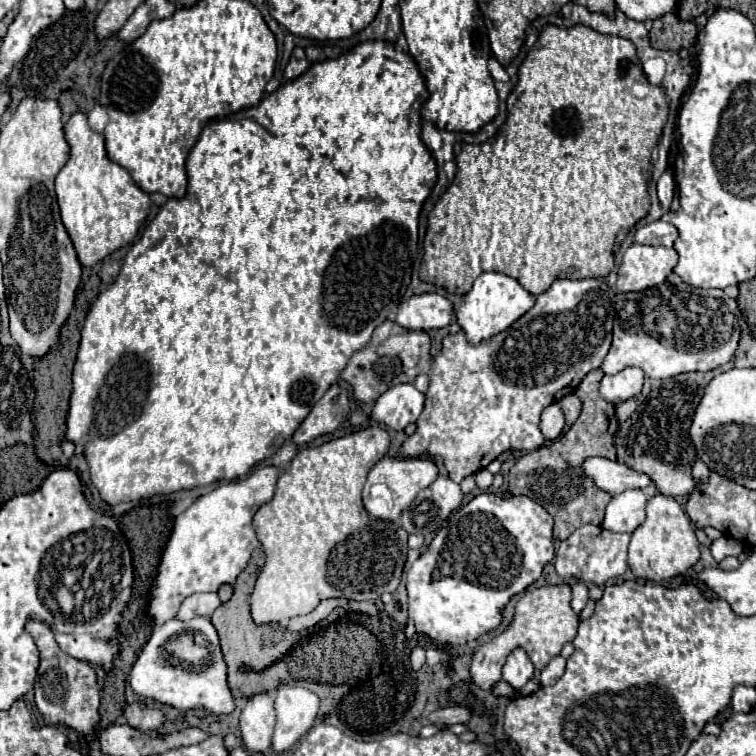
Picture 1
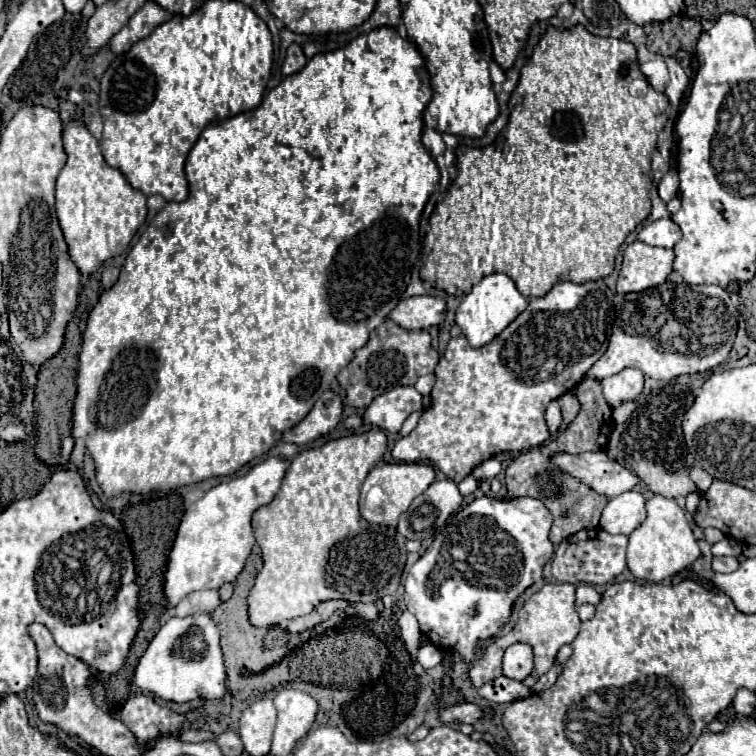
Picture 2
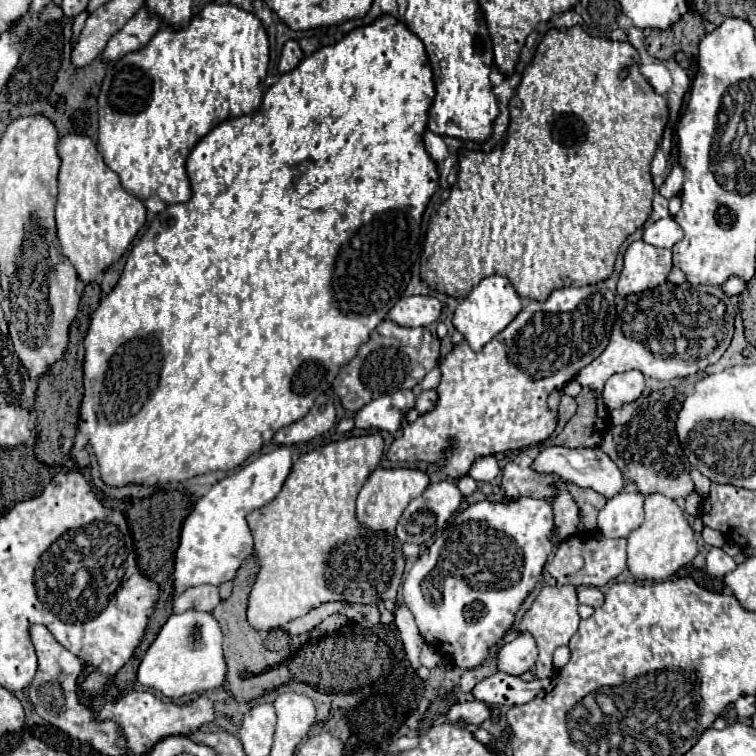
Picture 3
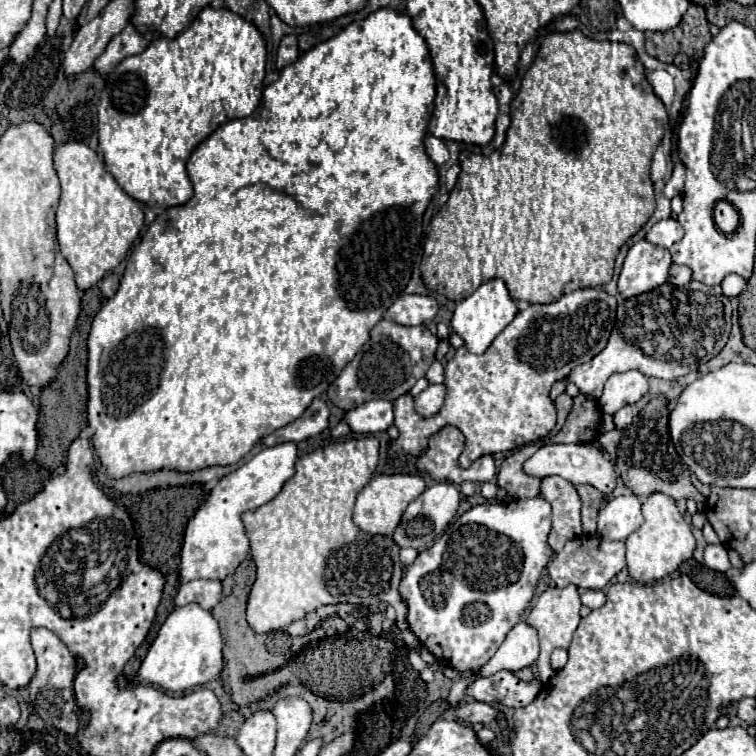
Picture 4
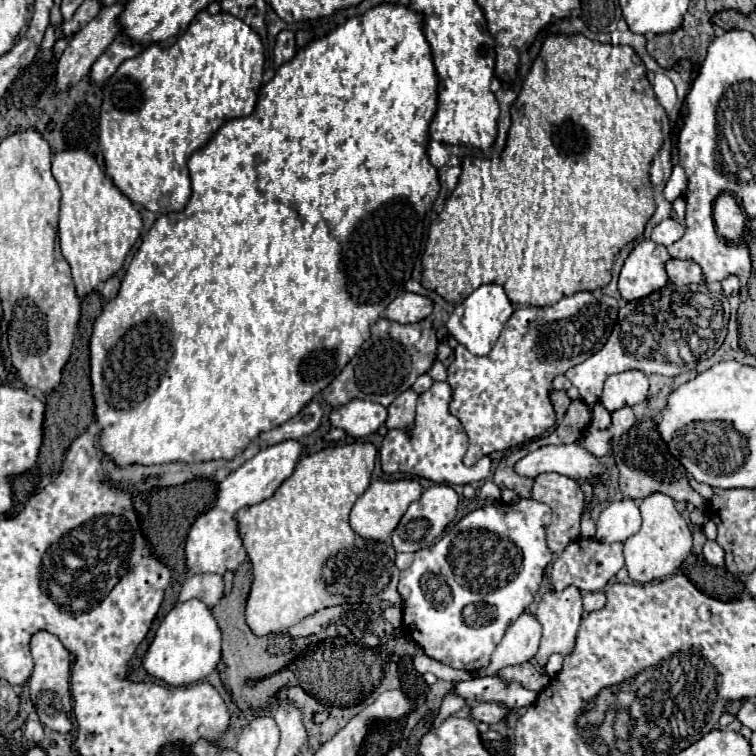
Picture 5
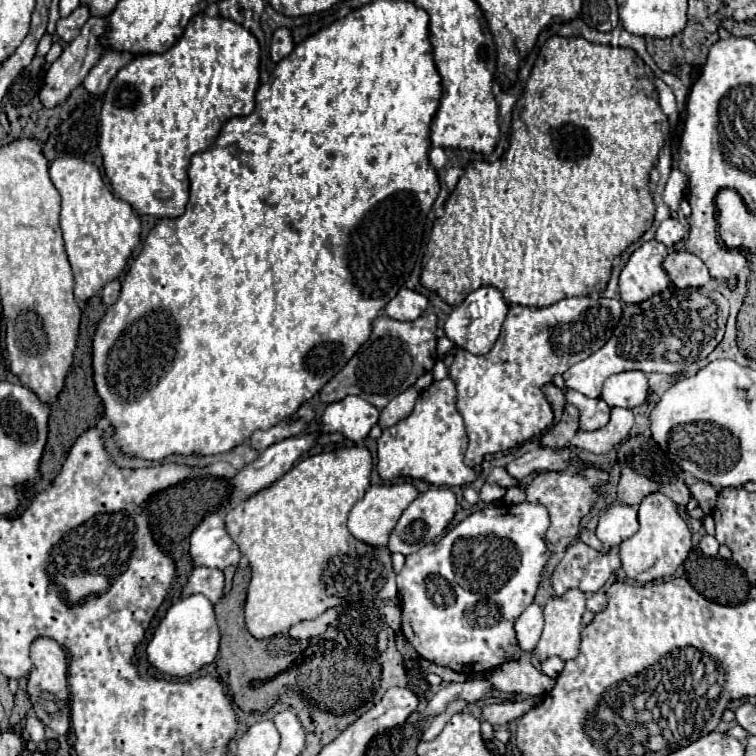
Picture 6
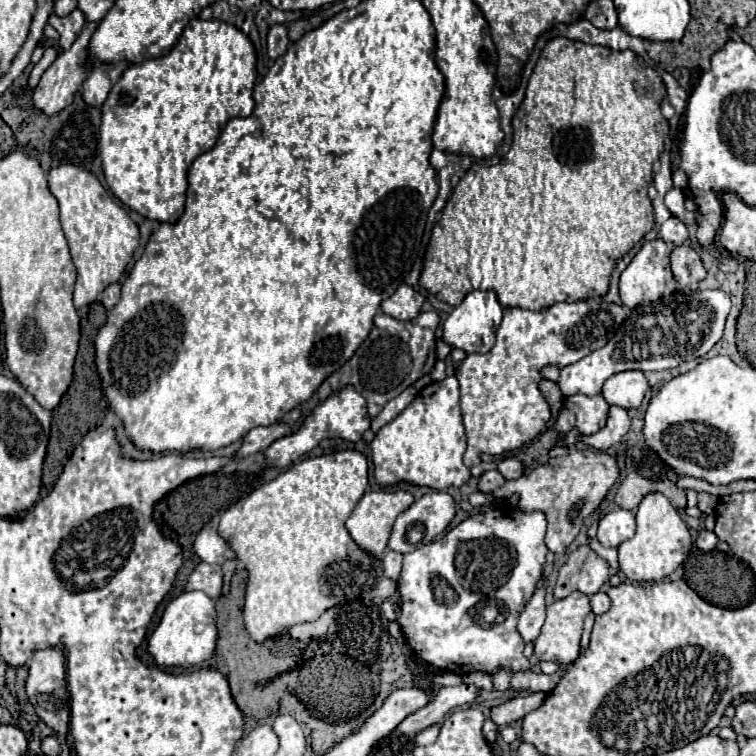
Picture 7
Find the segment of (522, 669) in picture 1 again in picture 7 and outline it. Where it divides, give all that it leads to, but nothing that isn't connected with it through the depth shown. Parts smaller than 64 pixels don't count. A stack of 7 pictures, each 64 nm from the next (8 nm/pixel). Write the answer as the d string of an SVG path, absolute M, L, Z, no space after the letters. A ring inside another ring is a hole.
M538 586L518 620L518 632L522 634L524 642L532 642L540 634L540 628L544 624L544 610L546 610L546 586Z

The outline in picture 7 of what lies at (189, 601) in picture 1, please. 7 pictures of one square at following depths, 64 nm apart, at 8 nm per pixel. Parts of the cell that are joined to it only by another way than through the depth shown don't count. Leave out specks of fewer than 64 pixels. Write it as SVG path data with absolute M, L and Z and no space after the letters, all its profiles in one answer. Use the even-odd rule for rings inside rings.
M200 562L194 568L194 572L190 574L190 578L186 582L186 590L202 590L208 596L212 596L212 600L218 600L220 592L222 592L222 570L220 570L220 564Z

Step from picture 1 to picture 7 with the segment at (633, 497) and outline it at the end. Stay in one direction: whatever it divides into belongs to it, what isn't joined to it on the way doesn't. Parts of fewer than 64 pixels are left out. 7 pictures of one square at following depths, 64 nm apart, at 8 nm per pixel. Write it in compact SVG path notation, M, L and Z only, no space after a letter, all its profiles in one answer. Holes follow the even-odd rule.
M616 508L612 512L608 512L600 524L598 524L598 534L596 540L604 546L604 548L616 548L620 546L624 540L632 538L636 530L636 522L634 522L634 514L630 510L622 510Z

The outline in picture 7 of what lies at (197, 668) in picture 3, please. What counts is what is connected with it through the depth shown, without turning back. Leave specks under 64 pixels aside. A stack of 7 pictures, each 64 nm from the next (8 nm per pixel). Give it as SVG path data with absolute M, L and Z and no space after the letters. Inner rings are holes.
M182 592L166 606L160 624L150 636L148 650L160 666L198 666L214 654L216 636L218 630L214 600L204 592Z

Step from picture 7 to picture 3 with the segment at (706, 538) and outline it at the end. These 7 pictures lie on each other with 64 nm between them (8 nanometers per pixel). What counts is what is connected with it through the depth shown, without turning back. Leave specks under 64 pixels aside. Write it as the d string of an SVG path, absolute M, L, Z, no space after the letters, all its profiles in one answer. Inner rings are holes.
M710 548L708 556L706 556L706 568L712 576L724 576L728 572L732 572L736 568L734 560L722 550L722 548Z

